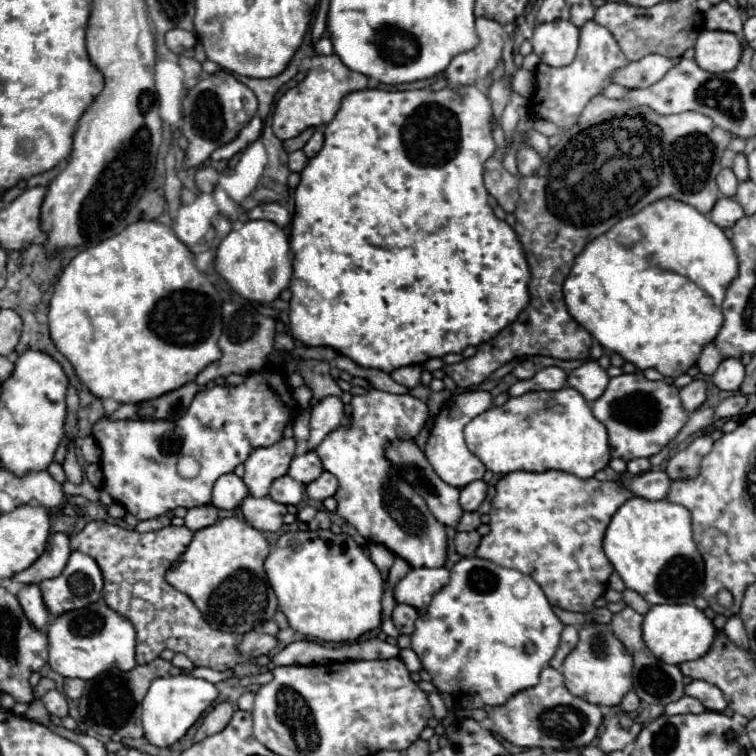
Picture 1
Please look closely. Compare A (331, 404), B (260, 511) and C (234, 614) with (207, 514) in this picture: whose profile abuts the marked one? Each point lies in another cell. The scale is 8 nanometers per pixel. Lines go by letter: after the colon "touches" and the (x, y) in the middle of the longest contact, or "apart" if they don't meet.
A: apart
B: apart
C: touches (208, 525)

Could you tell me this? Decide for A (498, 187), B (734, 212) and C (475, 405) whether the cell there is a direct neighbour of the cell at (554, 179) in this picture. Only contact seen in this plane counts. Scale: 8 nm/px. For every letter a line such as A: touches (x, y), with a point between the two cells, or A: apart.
A: touches (518, 193)
B: touches (713, 204)
C: touches (467, 389)

